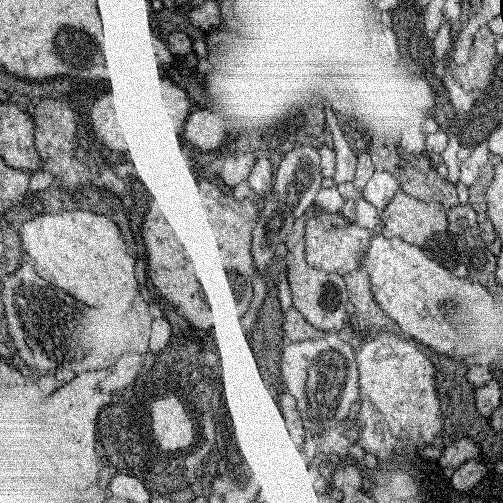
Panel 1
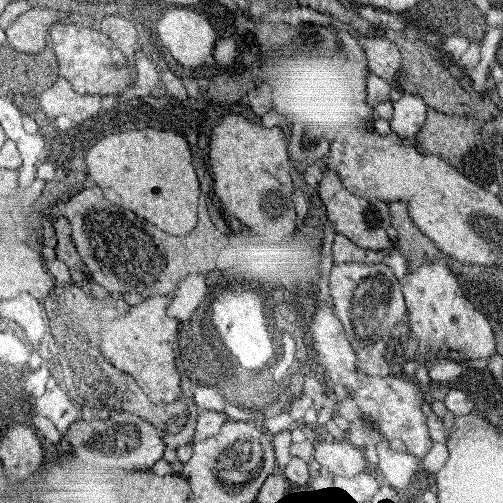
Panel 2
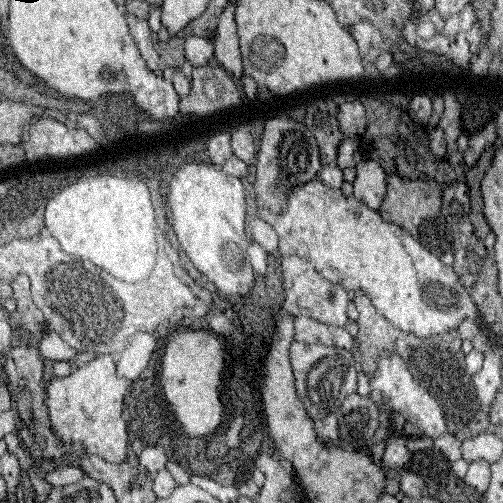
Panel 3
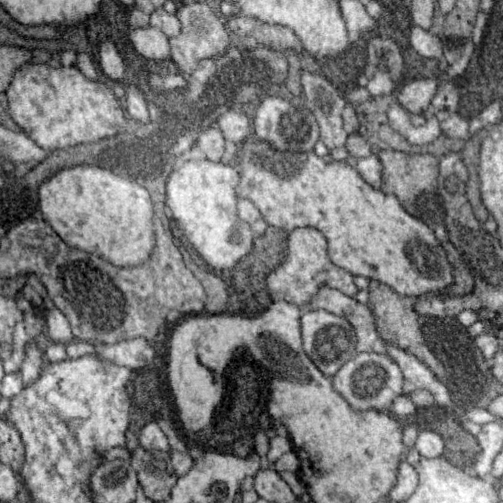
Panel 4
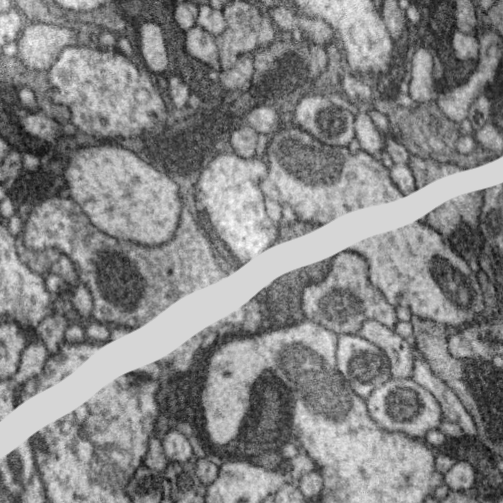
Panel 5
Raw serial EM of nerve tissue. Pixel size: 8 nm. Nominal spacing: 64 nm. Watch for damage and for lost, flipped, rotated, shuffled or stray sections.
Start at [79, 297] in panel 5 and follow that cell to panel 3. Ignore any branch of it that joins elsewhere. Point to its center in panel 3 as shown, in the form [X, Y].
[51, 345]

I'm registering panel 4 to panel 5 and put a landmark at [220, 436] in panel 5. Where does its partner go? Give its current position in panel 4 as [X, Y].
[192, 423]

